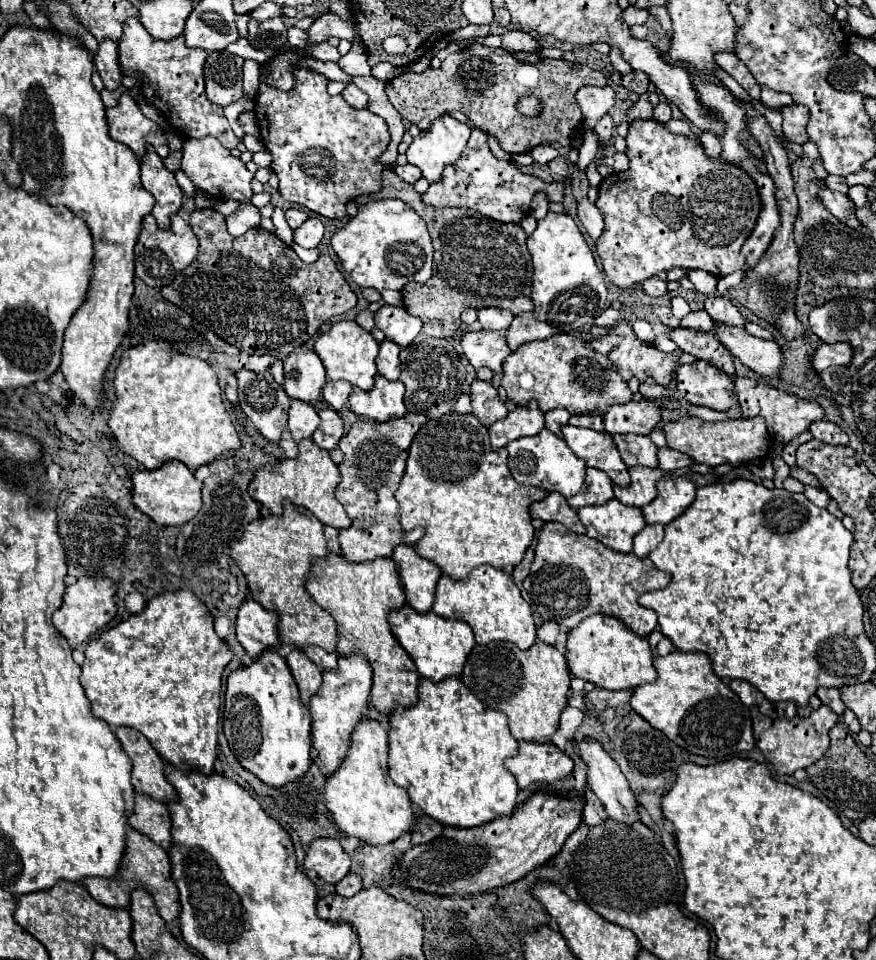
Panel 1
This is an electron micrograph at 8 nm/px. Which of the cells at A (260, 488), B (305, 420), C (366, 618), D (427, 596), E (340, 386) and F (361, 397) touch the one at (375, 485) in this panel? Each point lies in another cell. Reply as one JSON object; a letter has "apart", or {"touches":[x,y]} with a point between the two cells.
{"A":{"touches":[340,502]},"B":"apart","C":{"touches":[363,561]},"D":{"touches":[395,547]},"E":"apart","F":{"touches":[387,421]}}

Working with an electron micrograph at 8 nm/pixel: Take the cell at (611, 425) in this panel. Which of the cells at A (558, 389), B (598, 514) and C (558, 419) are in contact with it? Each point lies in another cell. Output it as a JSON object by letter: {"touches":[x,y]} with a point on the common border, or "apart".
{"A":{"touches":[616,404]},"B":"apart","C":"apart"}

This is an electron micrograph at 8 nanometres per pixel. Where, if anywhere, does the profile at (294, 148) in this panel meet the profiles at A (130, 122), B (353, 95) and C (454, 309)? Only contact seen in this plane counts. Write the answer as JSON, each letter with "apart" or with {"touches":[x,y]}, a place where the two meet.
{"A":"apart","B":{"touches":[351,105]},"C":{"touches":[380,188]}}

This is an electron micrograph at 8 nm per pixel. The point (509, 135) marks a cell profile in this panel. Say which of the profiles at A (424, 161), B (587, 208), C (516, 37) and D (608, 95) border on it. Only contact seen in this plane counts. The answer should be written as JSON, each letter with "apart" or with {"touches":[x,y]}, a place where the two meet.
{"A":{"touches":[433,121]},"B":"apart","C":{"touches":[493,46]},"D":{"touches":[578,102]}}

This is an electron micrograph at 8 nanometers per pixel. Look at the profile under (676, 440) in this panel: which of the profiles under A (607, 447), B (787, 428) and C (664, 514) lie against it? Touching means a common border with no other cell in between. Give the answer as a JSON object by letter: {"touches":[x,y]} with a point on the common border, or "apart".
{"A":"apart","B":{"touches":[765,424]},"C":"apart"}

